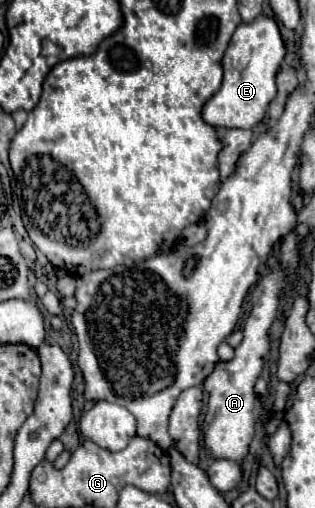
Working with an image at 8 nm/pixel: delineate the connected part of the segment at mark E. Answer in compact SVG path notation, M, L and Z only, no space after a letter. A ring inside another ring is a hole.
M257 16L251 22L241 22L229 42L229 48L223 56L223 84L217 94L211 96L211 100L203 106L203 118L215 128L253 128L259 124L267 112L269 102L277 94L275 86L275 76L279 72L279 66L285 58L285 44L279 34L279 26L273 18L269 16Z

